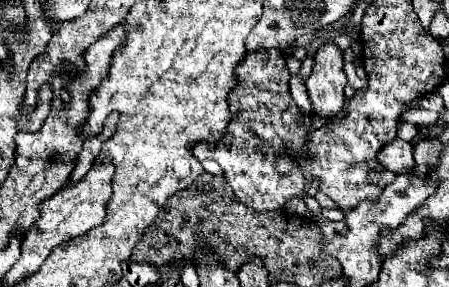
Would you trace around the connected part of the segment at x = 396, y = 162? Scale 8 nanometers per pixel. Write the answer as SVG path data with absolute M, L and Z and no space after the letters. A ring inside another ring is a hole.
M394 138L392 144L386 144L382 152L378 152L378 162L386 166L386 170L398 174L398 172L408 172L414 168L414 158L412 158L412 144L404 142L400 138Z

